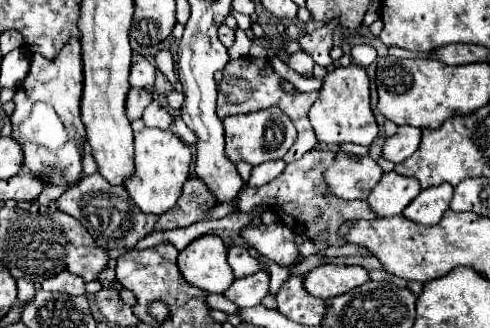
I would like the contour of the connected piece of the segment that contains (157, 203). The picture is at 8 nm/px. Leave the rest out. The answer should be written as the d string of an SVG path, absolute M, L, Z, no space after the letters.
M145 127L141 133L135 133L135 175L125 181L125 189L143 213L163 215L181 197L183 185L191 177L191 161L191 149L173 131Z

